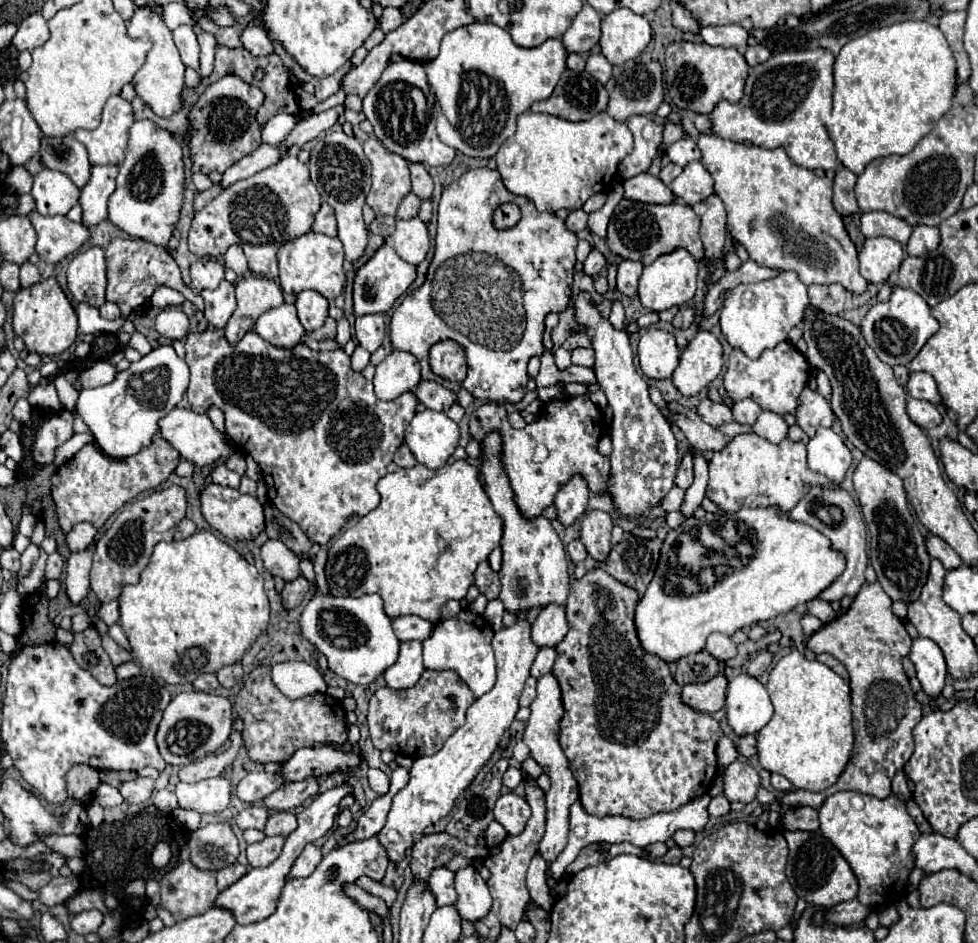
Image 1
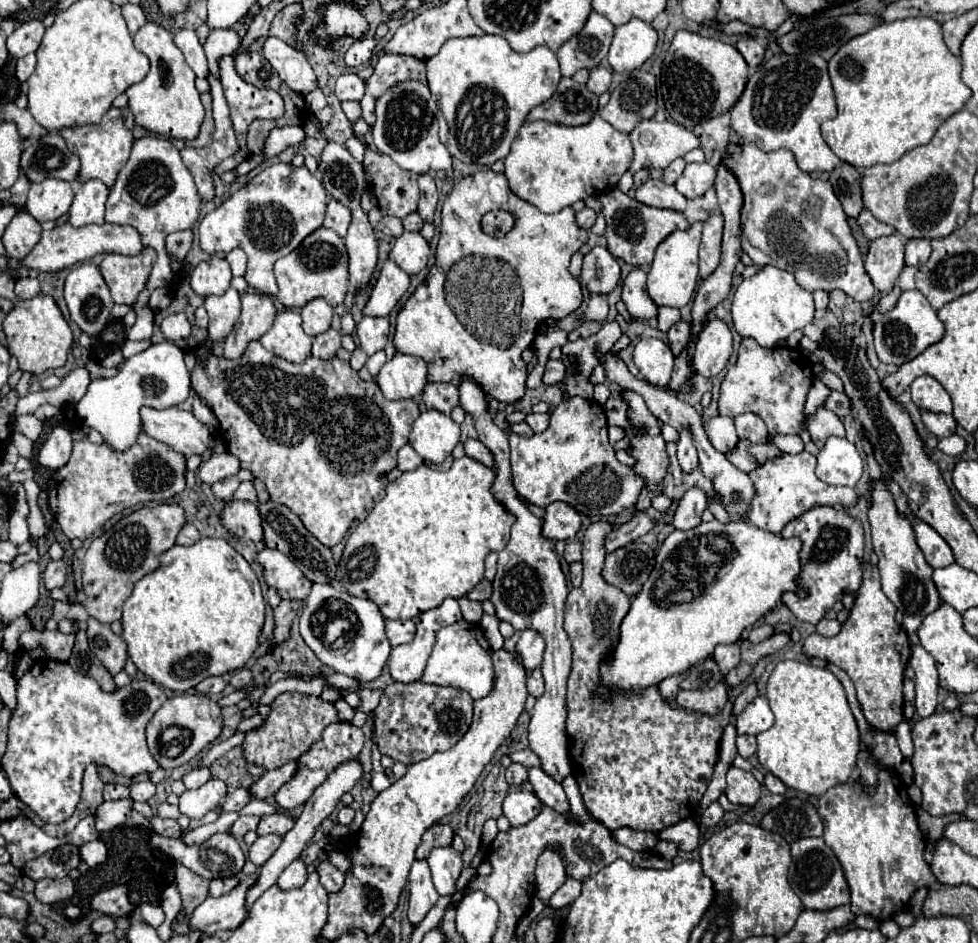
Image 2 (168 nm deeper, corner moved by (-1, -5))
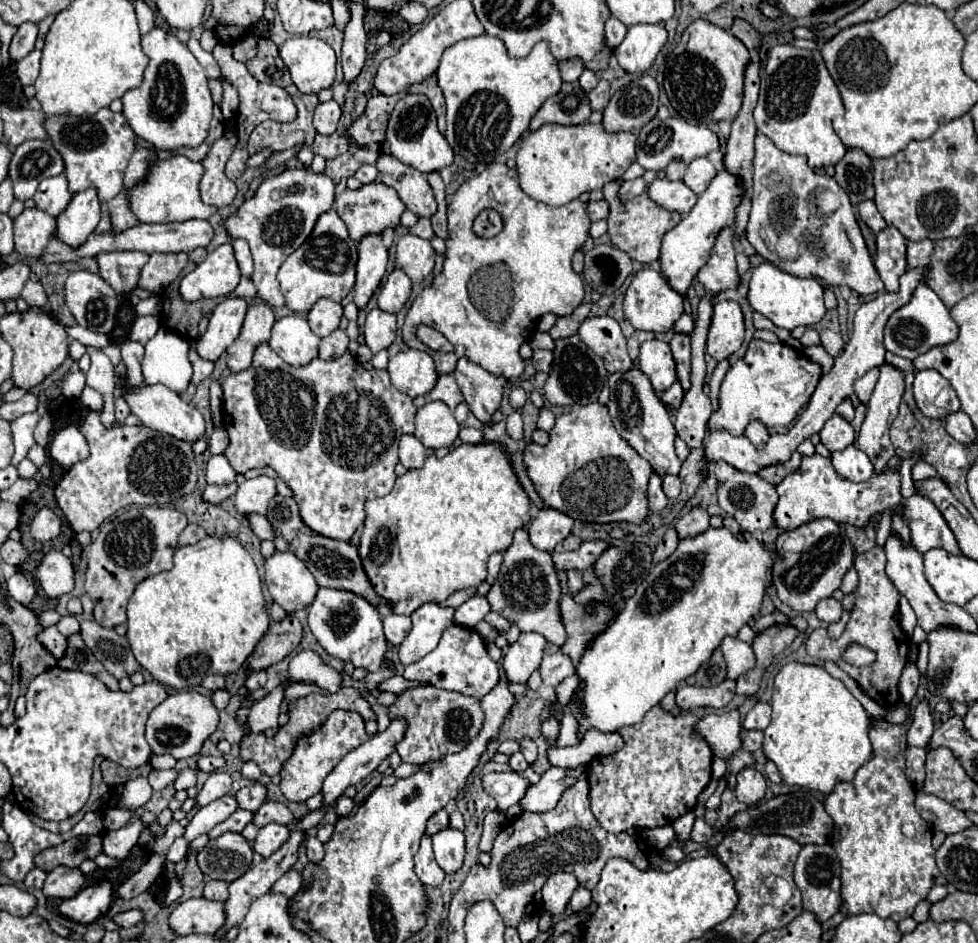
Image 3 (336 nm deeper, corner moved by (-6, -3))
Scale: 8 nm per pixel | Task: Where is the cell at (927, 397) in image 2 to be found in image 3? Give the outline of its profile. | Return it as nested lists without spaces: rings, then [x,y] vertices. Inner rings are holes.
[[[934,369],[918,371],[914,379],[914,399],[920,411],[932,419],[944,419],[948,413],[960,409],[960,401],[950,383]],[[948,393],[948,401],[940,401],[940,395]]]

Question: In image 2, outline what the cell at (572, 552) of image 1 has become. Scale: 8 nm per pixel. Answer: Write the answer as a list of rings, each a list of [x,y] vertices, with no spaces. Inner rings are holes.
[[[569,541],[569,543],[567,543],[567,547],[565,547],[563,557],[567,559],[567,563],[581,561],[581,543],[579,543],[579,541]]]

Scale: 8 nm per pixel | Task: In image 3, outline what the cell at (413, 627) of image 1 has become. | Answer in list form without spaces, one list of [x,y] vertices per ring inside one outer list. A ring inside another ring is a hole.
[[[390,613],[390,615],[384,619],[384,635],[386,635],[388,643],[392,643],[392,645],[400,645],[410,631],[412,631],[412,621],[410,621],[410,617]]]

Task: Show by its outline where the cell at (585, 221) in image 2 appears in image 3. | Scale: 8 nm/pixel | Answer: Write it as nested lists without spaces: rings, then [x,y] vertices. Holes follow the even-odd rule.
[[[604,199],[602,201],[590,201],[588,203],[588,217],[590,217],[590,221],[606,219],[608,217],[608,203]]]

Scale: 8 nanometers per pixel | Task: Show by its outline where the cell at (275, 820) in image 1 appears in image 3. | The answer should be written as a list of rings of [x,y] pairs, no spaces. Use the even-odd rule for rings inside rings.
[[[266,801],[256,813],[252,823],[260,829],[268,823],[280,823],[280,825],[290,825],[294,821],[294,815],[288,811],[288,807],[284,803],[274,803],[274,801]]]

